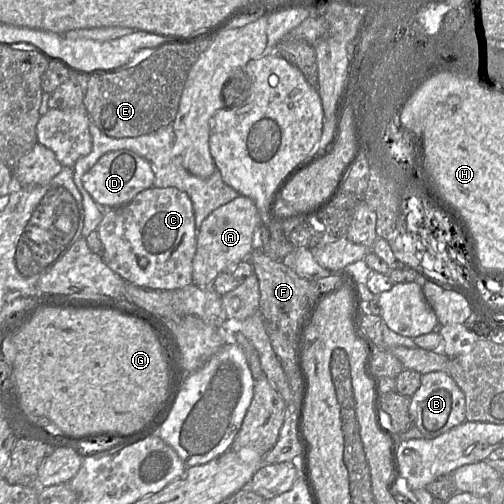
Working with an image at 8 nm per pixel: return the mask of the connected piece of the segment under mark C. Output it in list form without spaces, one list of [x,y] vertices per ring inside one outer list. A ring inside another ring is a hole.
[[[174,187],[145,189],[128,204],[109,208],[97,232],[104,246],[103,261],[126,282],[158,290],[176,290],[193,283],[198,229],[186,192]]]

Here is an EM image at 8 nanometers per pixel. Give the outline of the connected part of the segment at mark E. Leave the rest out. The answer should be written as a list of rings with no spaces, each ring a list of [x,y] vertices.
[[[212,39],[191,44],[165,43],[136,65],[91,73],[83,100],[91,121],[114,138],[138,137],[172,125],[189,71],[211,42]]]

